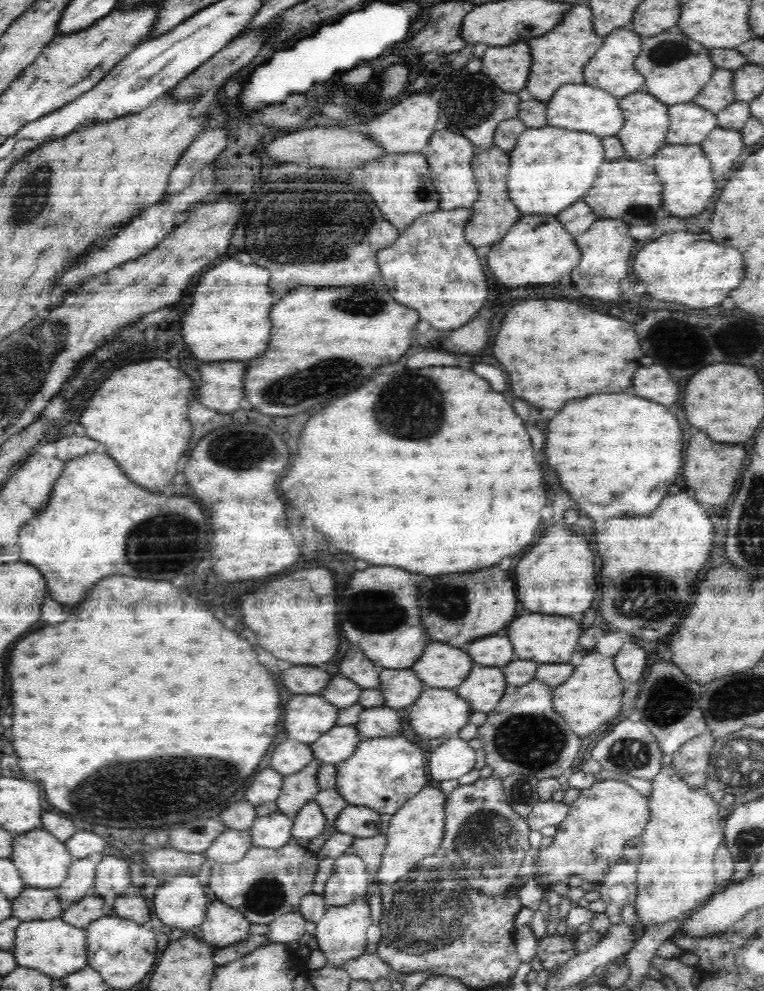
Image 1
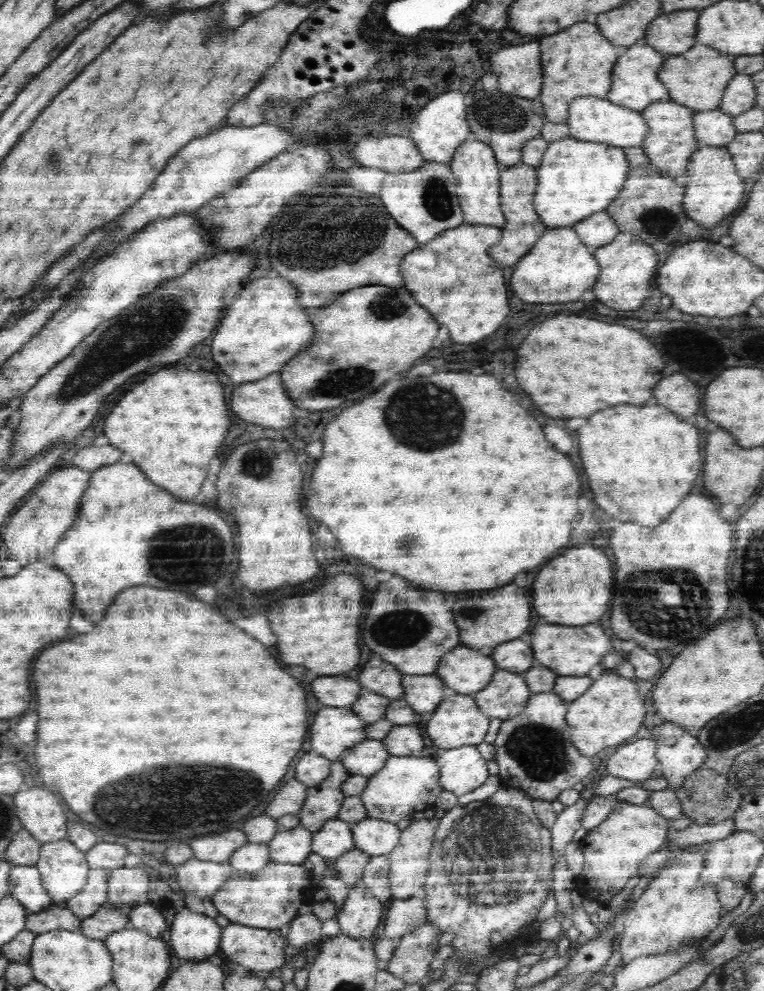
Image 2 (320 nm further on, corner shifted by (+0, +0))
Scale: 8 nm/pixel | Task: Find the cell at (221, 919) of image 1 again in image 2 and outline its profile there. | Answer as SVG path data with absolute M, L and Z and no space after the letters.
M231 922L221 930L221 950L235 962L242 964L249 972L262 972L262 970L272 973L279 973L281 968L285 968L290 957L286 956L286 946L289 939L282 936L279 929L264 929L254 926L244 926L238 922Z

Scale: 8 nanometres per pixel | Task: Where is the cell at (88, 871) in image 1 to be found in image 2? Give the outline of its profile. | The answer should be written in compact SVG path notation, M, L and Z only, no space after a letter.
M90 869L84 888L68 900L67 907L84 919L96 914L96 910L100 910L103 905L107 906L109 875L110 871L105 869Z

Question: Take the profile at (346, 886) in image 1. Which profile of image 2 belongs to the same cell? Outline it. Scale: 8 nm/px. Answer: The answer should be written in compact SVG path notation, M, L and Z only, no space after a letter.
M360 880L338 907L336 918L341 933L354 939L373 939L382 922L382 910L385 906L364 885L364 880Z

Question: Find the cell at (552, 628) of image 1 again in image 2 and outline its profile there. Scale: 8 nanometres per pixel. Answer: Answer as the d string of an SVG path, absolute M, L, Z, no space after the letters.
M599 623L584 626L546 624L532 630L532 650L536 656L536 664L553 670L558 676L586 676L593 666L602 662L602 658L611 652L613 647Z

